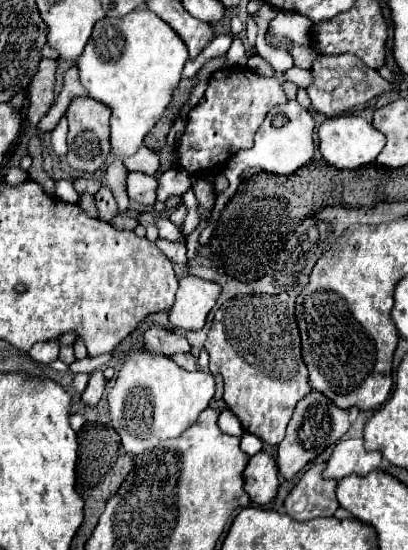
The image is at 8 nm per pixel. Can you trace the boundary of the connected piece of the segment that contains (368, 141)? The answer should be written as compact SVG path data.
M341 115L341 117L327 119L321 123L317 135L319 135L317 147L323 159L337 169L355 169L355 167L375 161L375 157L381 153L385 145L385 135L377 131L367 119L357 117L357 115Z

